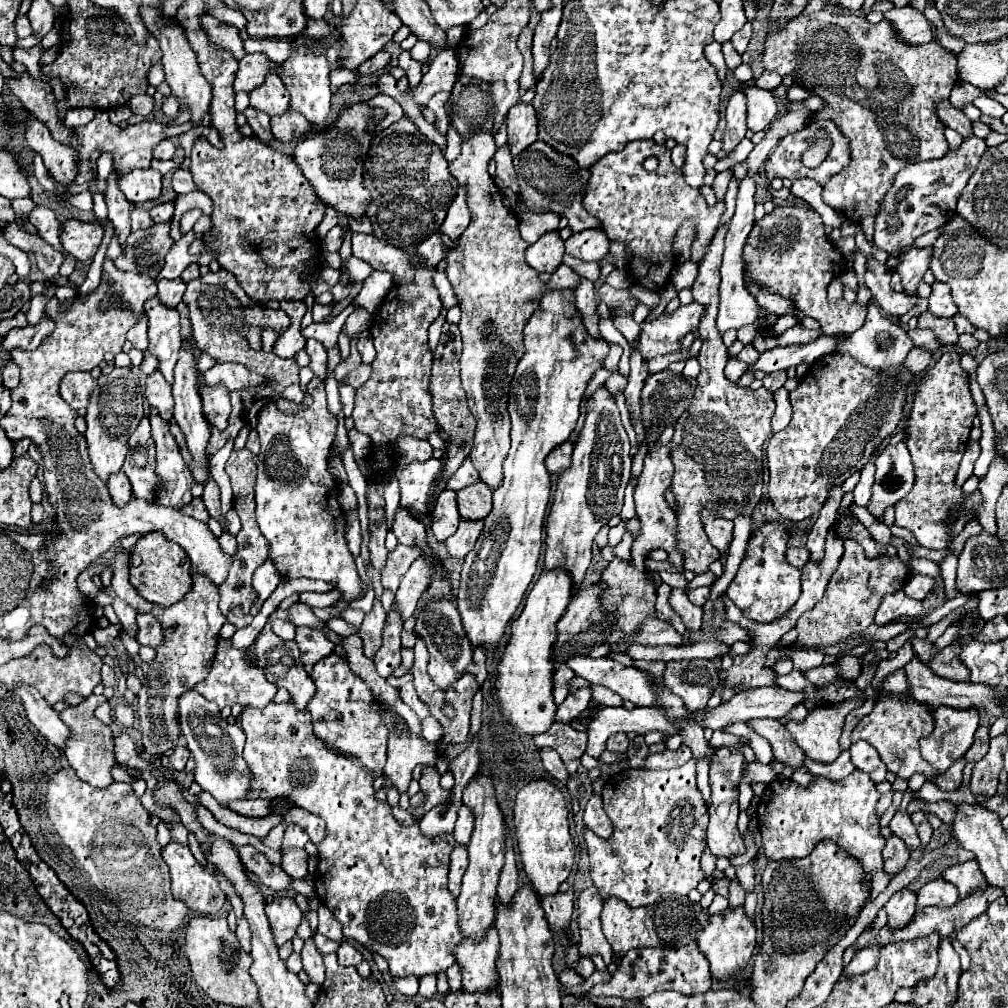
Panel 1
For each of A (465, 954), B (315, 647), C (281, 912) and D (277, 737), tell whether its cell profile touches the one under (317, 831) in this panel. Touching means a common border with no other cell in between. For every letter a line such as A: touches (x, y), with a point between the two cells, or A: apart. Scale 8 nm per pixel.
A: apart
B: apart
C: apart
D: touches (317, 815)

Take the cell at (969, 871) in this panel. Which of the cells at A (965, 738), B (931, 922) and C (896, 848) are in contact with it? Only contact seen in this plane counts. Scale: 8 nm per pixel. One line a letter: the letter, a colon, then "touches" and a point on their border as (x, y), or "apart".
A: apart
B: touches (973, 890)
C: apart

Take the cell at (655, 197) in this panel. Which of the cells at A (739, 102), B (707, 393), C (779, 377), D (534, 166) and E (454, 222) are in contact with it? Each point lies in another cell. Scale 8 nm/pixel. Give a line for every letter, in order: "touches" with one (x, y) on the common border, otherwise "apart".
A: apart
B: touches (708, 246)
C: apart
D: touches (583, 204)
E: apart

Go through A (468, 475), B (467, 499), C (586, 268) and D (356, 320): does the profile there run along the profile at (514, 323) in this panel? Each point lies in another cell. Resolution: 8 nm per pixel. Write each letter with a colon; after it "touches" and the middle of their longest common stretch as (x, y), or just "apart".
A: touches (475, 467)
B: touches (487, 484)
C: touches (572, 268)
D: apart

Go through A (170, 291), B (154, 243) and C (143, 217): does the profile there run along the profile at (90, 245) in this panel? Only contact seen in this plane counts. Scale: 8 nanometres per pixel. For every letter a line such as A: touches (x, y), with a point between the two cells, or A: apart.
A: apart
B: apart
C: apart

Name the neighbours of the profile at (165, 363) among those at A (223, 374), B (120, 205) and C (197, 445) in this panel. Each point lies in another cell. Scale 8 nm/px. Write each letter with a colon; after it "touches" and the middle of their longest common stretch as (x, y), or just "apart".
A: apart
B: apart
C: touches (176, 361)

